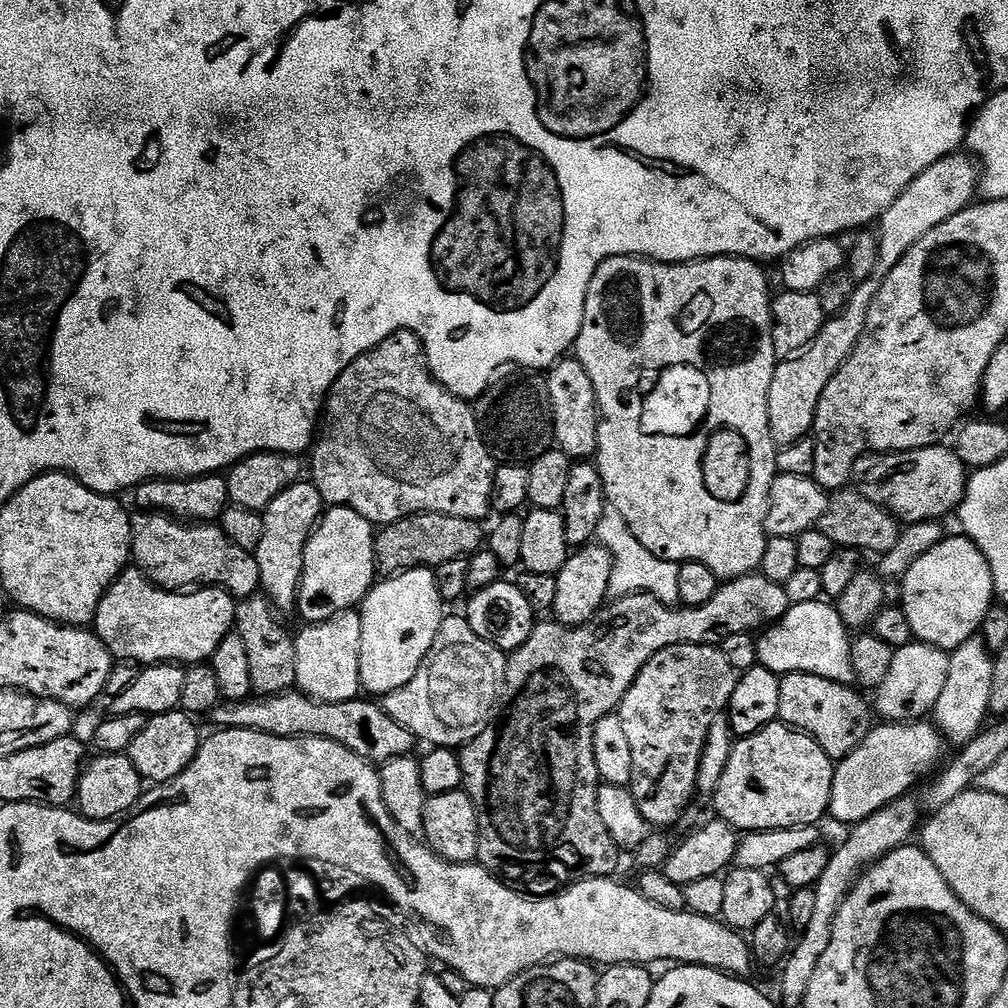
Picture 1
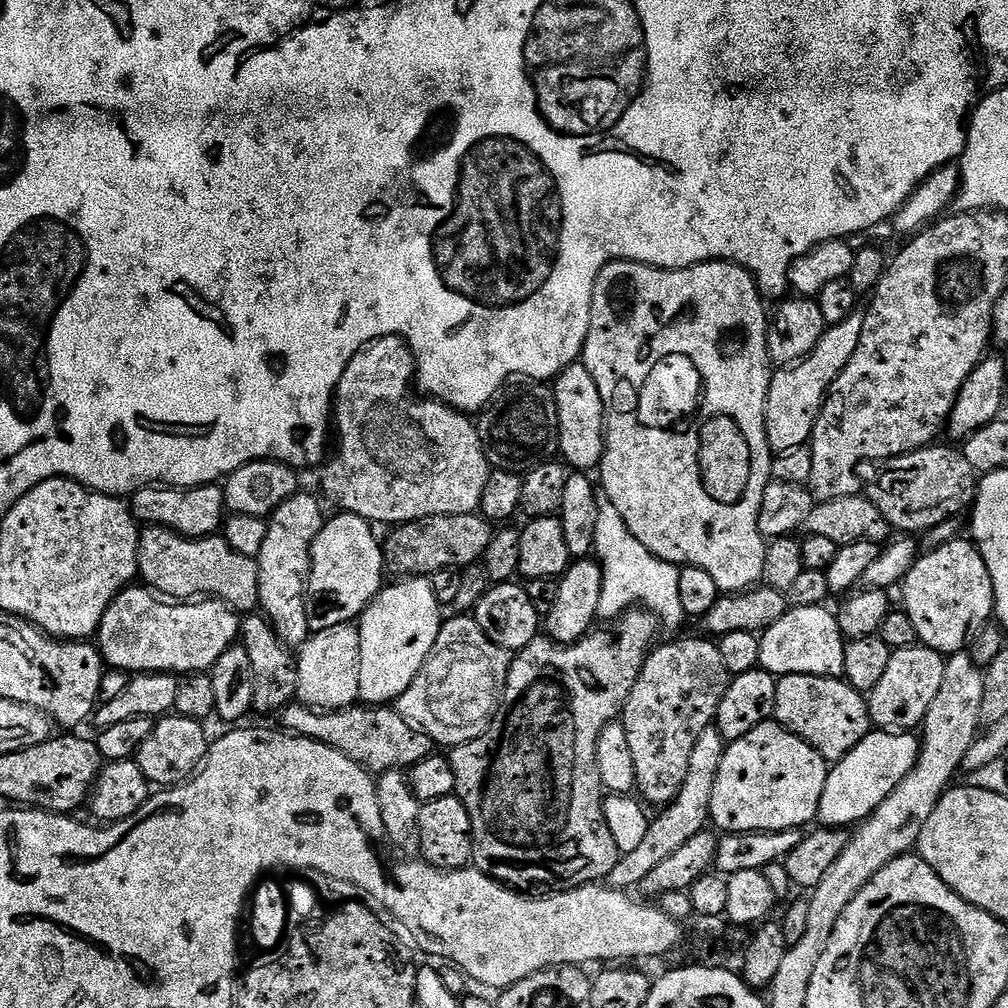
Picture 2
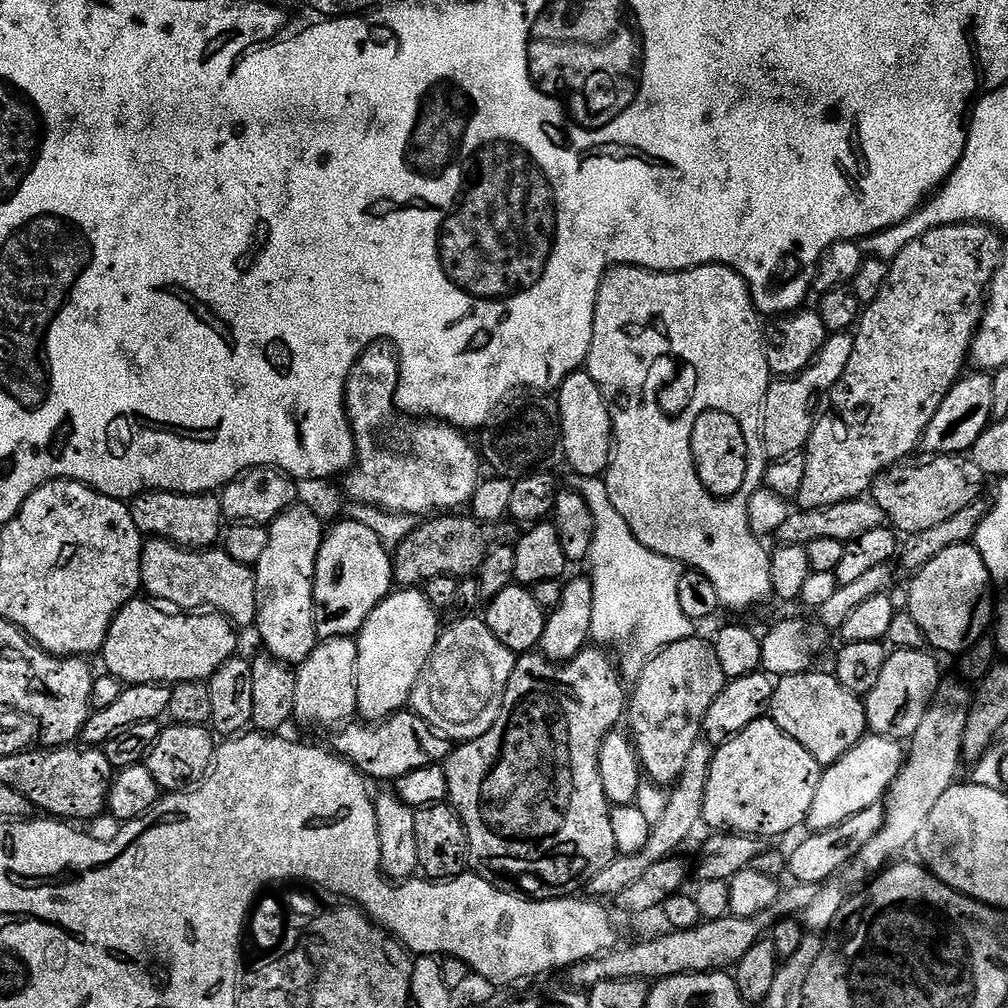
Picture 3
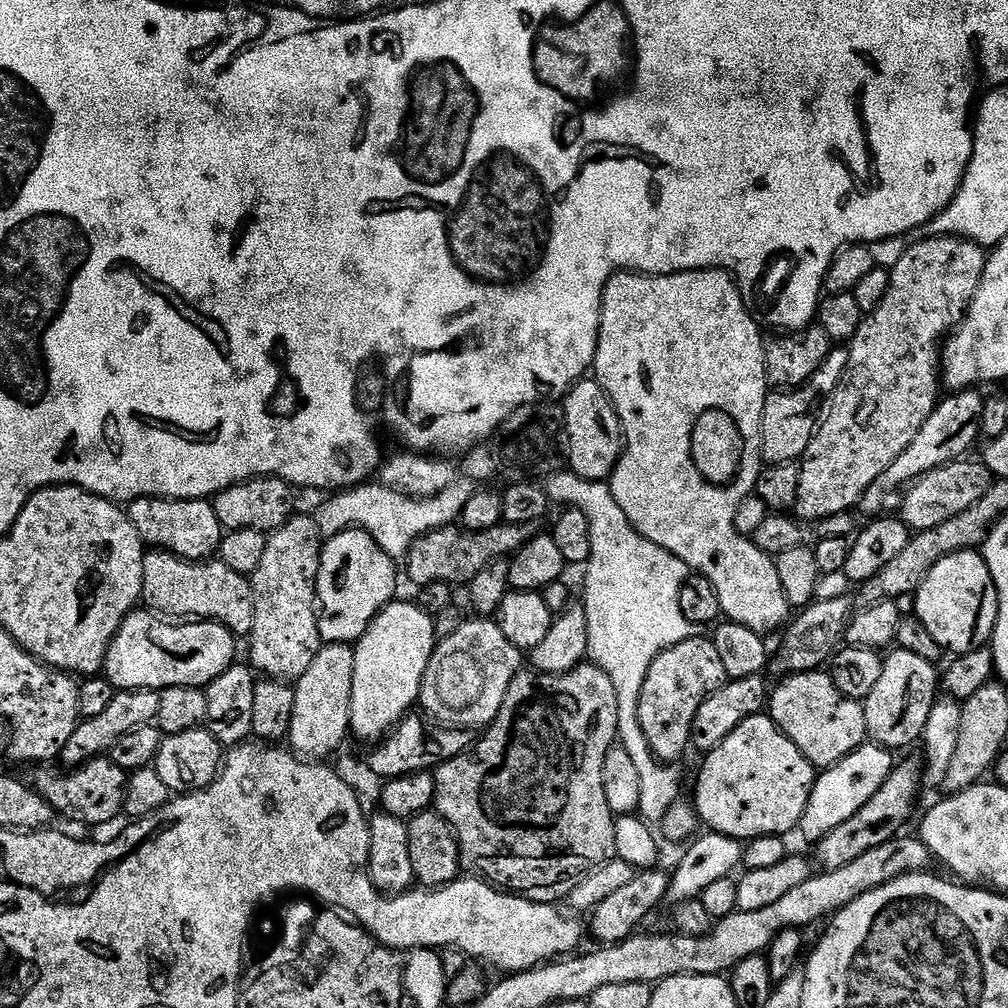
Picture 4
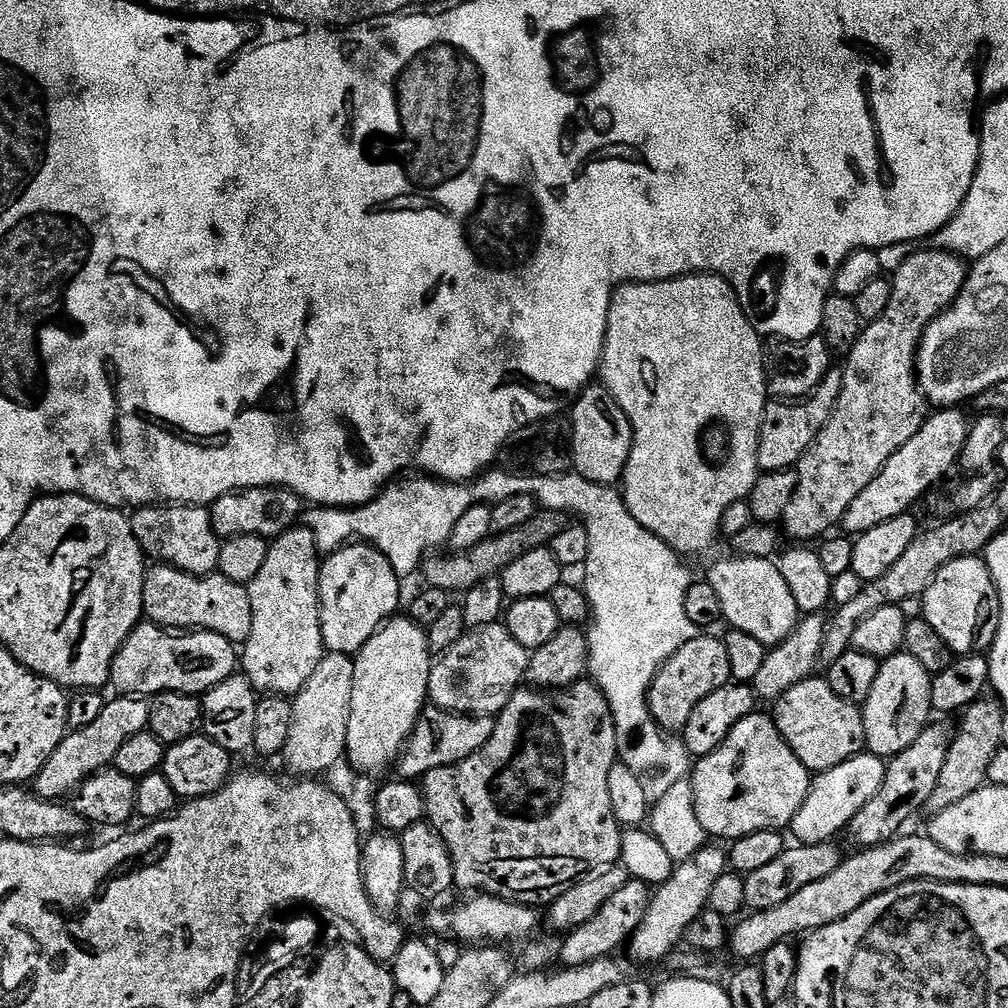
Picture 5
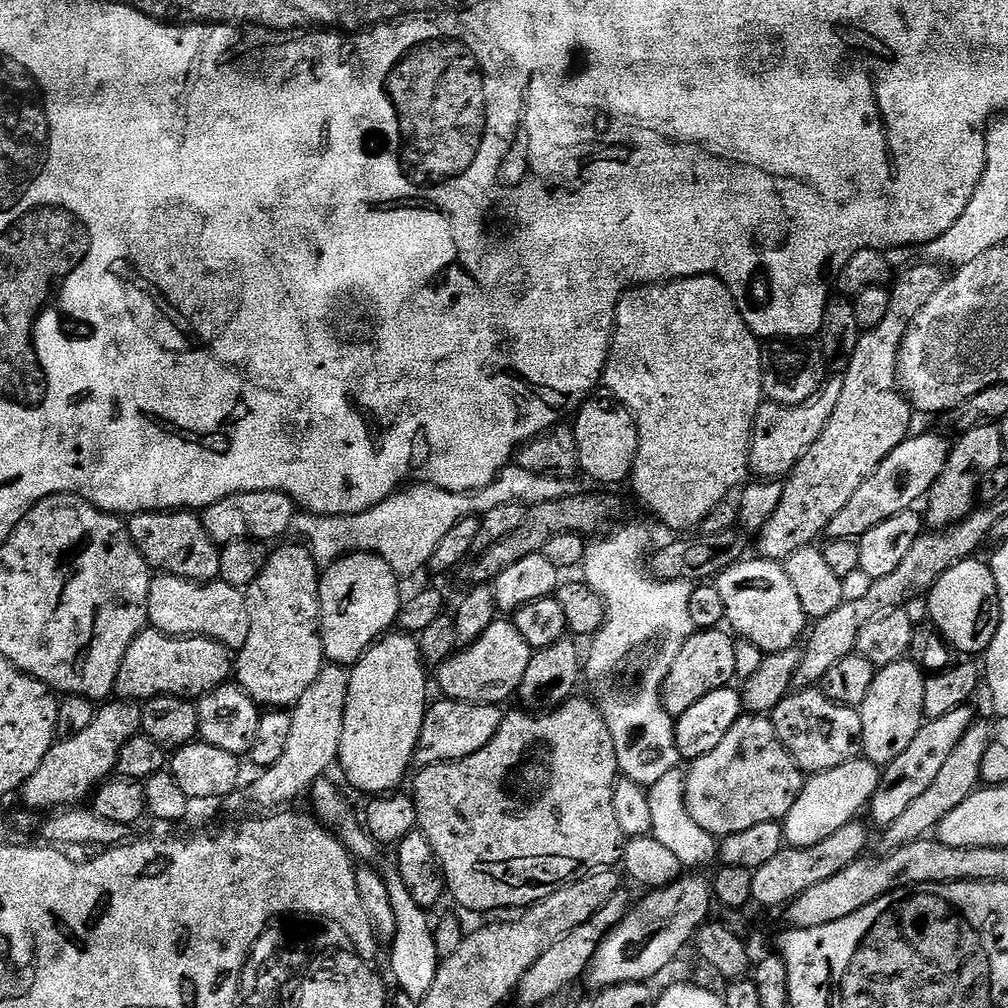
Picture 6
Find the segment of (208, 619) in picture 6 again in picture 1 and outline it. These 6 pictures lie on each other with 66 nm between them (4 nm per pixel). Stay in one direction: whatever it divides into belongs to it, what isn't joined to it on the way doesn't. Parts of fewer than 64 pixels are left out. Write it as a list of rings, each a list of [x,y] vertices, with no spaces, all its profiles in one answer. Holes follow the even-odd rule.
[[[143,510],[132,516],[131,563],[157,588],[192,590],[197,586],[221,588],[234,598],[255,596],[261,591],[258,562],[242,546],[234,546],[212,522],[181,522]]]

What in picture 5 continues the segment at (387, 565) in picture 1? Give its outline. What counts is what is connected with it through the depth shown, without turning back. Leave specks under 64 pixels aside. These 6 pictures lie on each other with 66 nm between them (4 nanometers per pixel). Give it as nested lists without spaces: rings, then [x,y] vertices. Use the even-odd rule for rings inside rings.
[[[537,510],[530,522],[522,522],[510,530],[487,536],[482,542],[478,542],[478,546],[464,552],[452,552],[448,556],[429,555],[422,565],[423,583],[449,594],[469,592],[474,586],[478,586],[478,582],[503,572],[506,566],[510,566],[510,562],[523,558],[530,550],[549,547],[565,526],[565,513]]]

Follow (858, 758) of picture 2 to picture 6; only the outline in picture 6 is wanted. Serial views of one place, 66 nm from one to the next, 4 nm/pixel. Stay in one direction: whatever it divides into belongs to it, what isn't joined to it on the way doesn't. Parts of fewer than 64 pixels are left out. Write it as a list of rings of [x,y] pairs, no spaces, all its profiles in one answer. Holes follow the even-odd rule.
[[[863,758],[846,762],[846,766],[834,766],[834,770],[809,775],[805,779],[804,789],[798,794],[794,806],[790,806],[790,814],[785,816],[782,821],[785,841],[791,847],[805,848],[822,842],[822,838],[830,838],[830,834],[834,834],[834,830],[842,830],[842,826],[857,819],[861,815],[860,811],[863,808],[865,811],[871,805],[872,795],[878,790],[881,775],[881,769],[877,765],[871,764],[870,761]]]

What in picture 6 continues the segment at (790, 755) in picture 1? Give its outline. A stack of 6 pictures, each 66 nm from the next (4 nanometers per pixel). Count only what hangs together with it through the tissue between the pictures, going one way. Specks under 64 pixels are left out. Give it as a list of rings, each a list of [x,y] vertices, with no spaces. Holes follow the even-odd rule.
[[[748,710],[734,726],[730,734],[718,742],[718,750],[702,754],[702,758],[691,761],[686,768],[685,802],[686,809],[694,822],[715,838],[738,834],[738,830],[750,830],[750,826],[762,826],[762,822],[780,822],[790,814],[790,806],[804,789],[805,773],[790,758],[774,730],[769,713],[764,710]]]

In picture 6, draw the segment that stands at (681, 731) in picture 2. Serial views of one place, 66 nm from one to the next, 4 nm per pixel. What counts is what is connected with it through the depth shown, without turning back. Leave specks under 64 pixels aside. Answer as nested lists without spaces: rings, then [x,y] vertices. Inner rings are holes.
[[[696,630],[690,638],[686,638],[686,642],[682,642],[682,646],[678,646],[678,650],[674,650],[674,654],[668,659],[667,664],[662,669],[662,686],[660,686],[660,705],[665,711],[665,715],[676,721],[686,714],[686,710],[690,706],[694,706],[694,702],[698,702],[698,698],[702,698],[702,694],[707,694],[710,690],[718,690],[718,686],[733,683],[734,680],[734,659],[733,645],[722,633],[716,632],[720,630]]]

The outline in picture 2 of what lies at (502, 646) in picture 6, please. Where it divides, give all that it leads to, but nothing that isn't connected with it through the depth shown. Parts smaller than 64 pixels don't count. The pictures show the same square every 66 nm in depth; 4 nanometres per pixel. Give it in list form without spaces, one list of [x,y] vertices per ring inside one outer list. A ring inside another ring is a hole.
[[[471,615],[453,616],[453,620],[441,623],[434,650],[422,662],[418,678],[410,682],[410,690],[394,701],[399,716],[421,728],[436,746],[465,744],[485,732],[500,709],[500,697],[508,680],[509,653],[490,642]]]

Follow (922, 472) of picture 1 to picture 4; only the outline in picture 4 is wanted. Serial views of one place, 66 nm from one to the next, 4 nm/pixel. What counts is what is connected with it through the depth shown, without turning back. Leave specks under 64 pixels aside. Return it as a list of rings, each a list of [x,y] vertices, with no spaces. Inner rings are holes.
[[[965,458],[963,460],[952,461],[944,467],[935,468],[934,471],[926,473],[907,487],[907,490],[903,493],[903,496],[905,496],[902,500],[902,513],[900,513],[900,518],[908,525],[909,529],[916,532],[934,529],[935,526],[940,526],[947,519],[954,518],[957,514],[962,514],[963,510],[974,505],[974,503],[978,502],[979,498],[982,498],[983,494],[986,494],[987,490],[994,483],[993,474],[983,464],[983,461],[970,461],[971,459]]]

